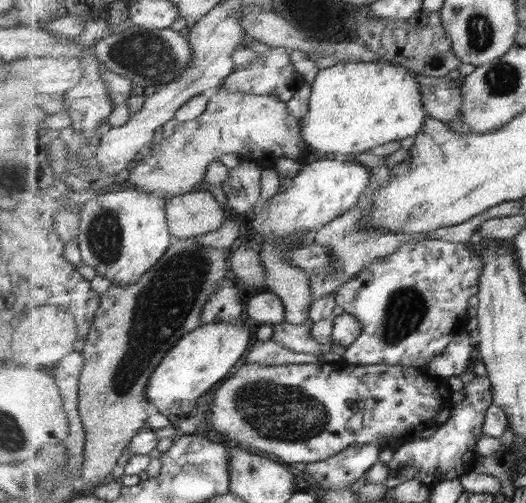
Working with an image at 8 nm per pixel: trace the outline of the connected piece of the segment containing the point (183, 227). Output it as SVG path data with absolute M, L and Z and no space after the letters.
M192 190L167 199L168 225L174 239L188 239L214 232L224 225L226 216L227 210L210 190Z

